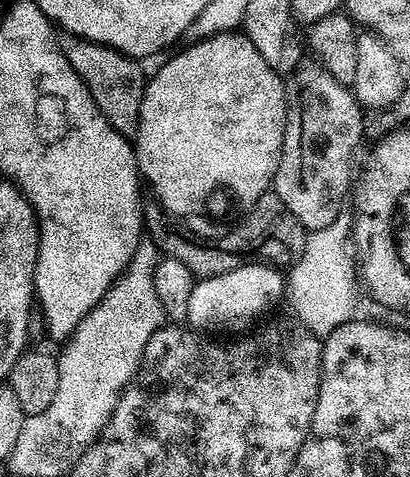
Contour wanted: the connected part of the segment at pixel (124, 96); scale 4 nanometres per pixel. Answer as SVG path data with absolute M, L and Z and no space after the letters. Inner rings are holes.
M64 34L59 37L59 42L60 49L66 54L78 78L82 78L86 90L90 90L90 98L94 98L98 110L102 110L106 122L110 122L110 126L114 126L118 134L129 138L135 137L146 83L146 72L144 76L143 70L140 69L141 61L115 52L104 44L82 40L79 36Z

